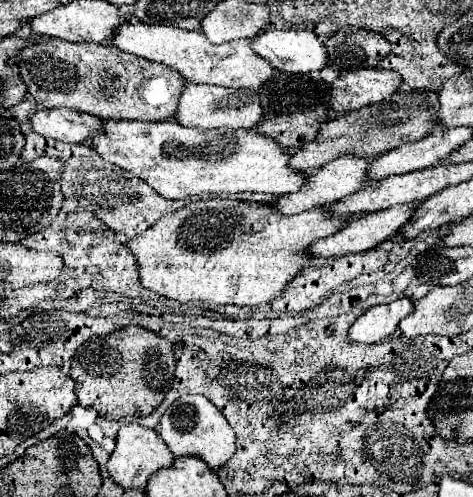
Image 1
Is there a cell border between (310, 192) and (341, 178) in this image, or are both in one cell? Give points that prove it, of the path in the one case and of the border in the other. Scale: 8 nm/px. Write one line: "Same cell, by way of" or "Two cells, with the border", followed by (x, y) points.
Same cell, by way of (325, 182)

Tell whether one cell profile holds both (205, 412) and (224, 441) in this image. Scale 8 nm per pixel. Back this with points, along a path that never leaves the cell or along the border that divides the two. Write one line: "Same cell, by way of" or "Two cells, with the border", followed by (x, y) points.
Same cell, by way of (217, 426)

